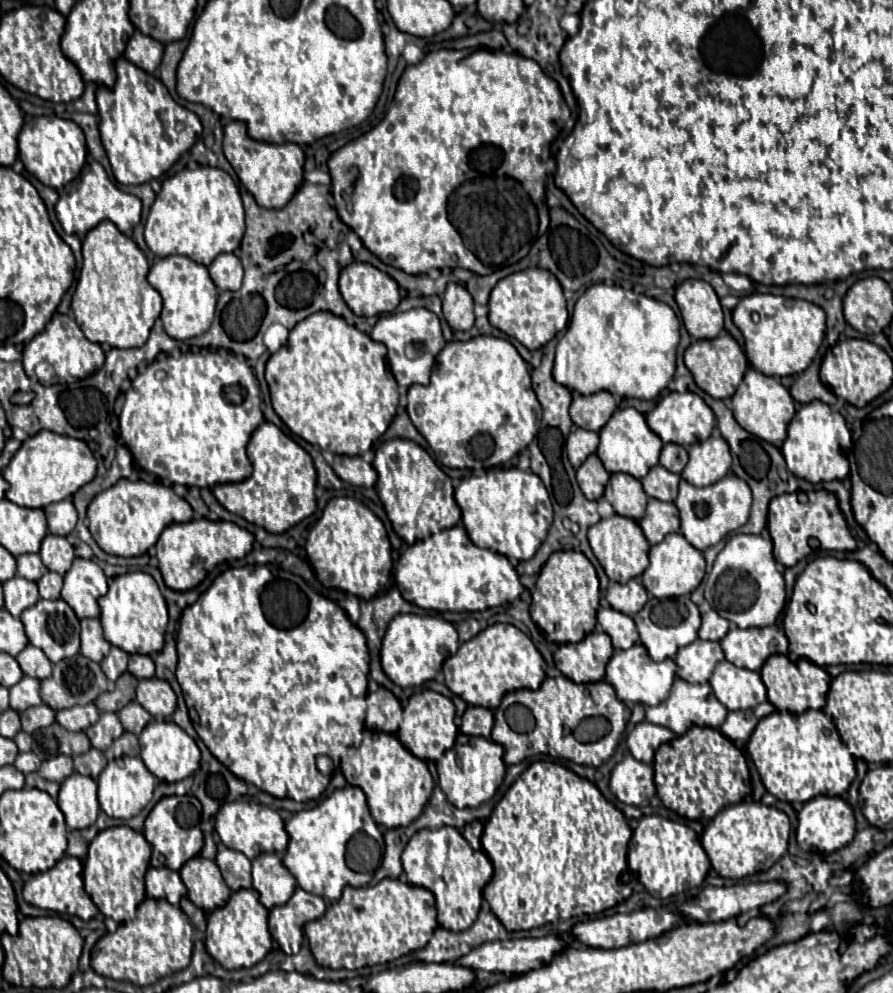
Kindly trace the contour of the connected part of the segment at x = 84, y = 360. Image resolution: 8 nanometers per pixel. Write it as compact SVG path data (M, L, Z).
M55 313L53 319L43 329L43 333L37 333L23 349L23 367L25 367L25 373L29 377L33 377L33 369L41 361L47 361L47 363L53 365L55 377L53 377L51 383L55 385L55 383L79 381L83 377L89 377L95 371L99 371L105 363L105 353L103 353L99 343L91 343L91 341L85 339L85 335L81 333L81 329L79 329L79 325L75 323L73 317Z

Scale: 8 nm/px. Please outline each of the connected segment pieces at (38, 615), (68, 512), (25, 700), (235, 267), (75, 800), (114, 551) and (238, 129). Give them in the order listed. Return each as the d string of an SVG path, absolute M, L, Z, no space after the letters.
M39 599L33 607L21 613L21 623L25 627L25 635L29 643L39 647L49 657L51 663L59 663L79 653L79 619L63 599L57 599L57 601Z
M63 499L59 503L51 503L47 505L45 509L45 515L47 515L47 521L49 521L49 531L53 535L61 535L61 537L67 537L75 523L77 523L77 511L71 503L71 499Z
M23 677L17 685L9 689L11 693L11 707L15 711L25 711L29 707L41 705L41 695L39 695L39 681L33 677Z
M233 253L219 255L209 267L209 275L213 283L223 291L237 291L243 281L243 267L241 261Z
M73 773L61 783L57 805L69 829L87 829L97 821L97 783L91 777Z
M121 479L113 487L101 491L87 507L89 531L97 545L111 555L119 557L139 557L151 549L163 529L171 523L187 523L193 519L191 505L177 497L171 487L161 483L129 481Z
M231 121L225 127L223 153L225 153L227 161L231 163L231 167L235 169L239 181L247 187L247 191L255 197L255 201L263 209L281 209L281 207L285 207L303 183L305 155L303 155L301 147L295 145L295 143L271 145L271 143L255 141L245 133L245 125L241 121Z

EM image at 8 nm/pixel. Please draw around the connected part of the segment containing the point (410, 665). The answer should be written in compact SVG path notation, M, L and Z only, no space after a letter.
M397 615L383 637L381 667L395 685L419 687L425 681L431 681L441 671L443 661L453 655L457 647L457 631L449 621L431 615Z

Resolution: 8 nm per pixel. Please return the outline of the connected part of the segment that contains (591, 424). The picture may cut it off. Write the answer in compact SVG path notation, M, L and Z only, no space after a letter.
M599 391L593 395L575 395L571 403L571 419L577 427L597 433L609 421L615 409L617 401L607 391Z

